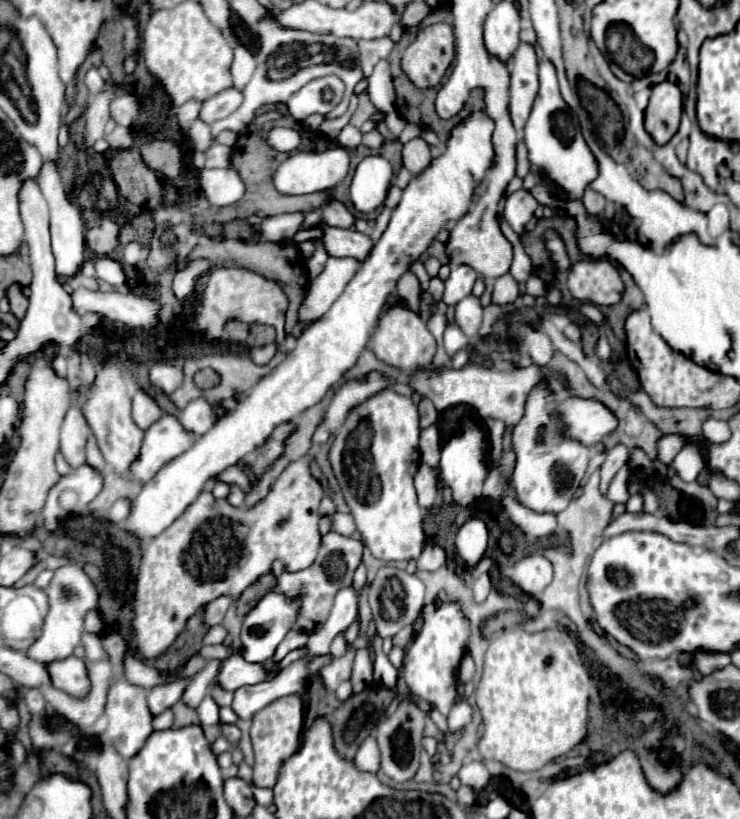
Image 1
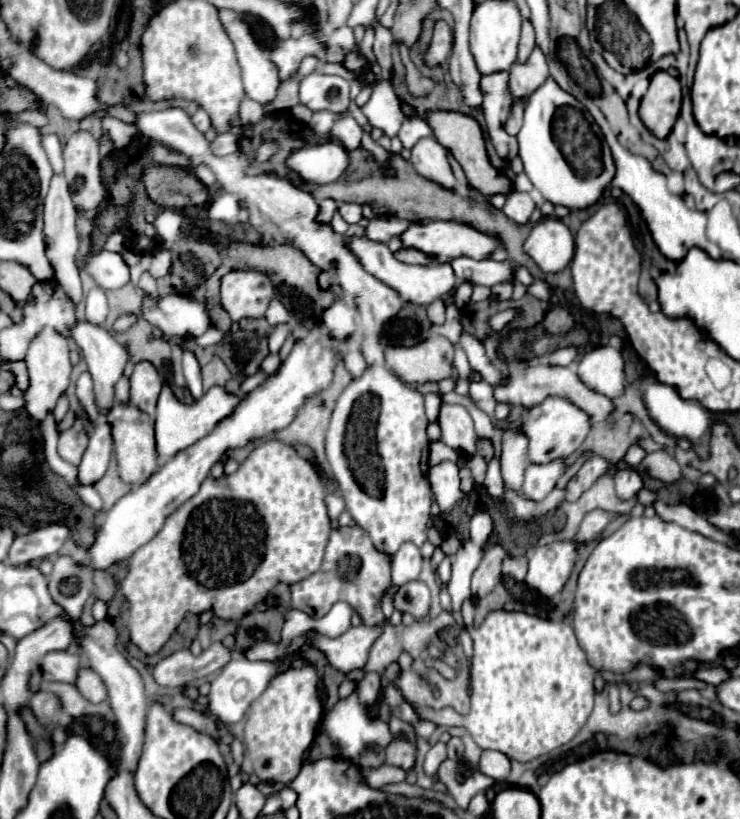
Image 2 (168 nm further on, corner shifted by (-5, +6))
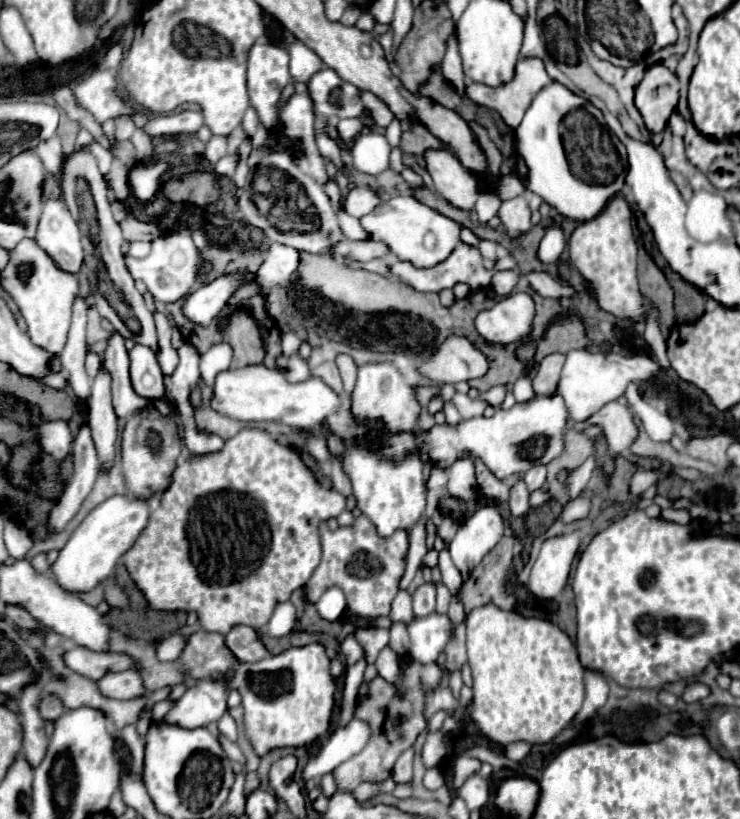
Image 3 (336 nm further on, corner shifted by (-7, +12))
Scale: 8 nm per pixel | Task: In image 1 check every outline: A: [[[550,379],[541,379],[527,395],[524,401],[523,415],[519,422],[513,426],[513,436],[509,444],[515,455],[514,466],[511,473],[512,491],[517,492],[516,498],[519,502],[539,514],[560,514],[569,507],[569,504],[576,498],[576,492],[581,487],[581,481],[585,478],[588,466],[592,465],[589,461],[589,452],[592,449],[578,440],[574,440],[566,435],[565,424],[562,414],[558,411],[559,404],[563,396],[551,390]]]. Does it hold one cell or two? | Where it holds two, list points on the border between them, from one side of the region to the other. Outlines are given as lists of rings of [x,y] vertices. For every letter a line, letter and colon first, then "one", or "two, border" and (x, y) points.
A: one

